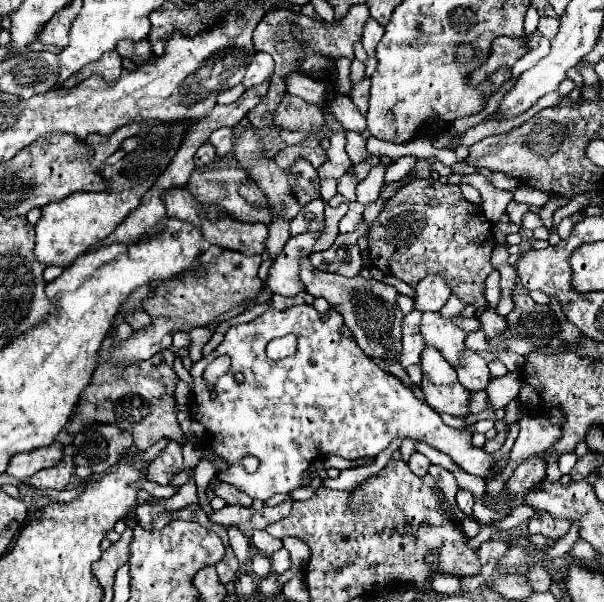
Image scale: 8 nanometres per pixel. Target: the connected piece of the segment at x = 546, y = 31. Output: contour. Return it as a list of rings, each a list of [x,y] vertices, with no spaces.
[[[542,17],[538,23],[538,31],[542,33],[542,37],[554,39],[558,35],[558,27],[560,27],[560,19],[554,17]]]

